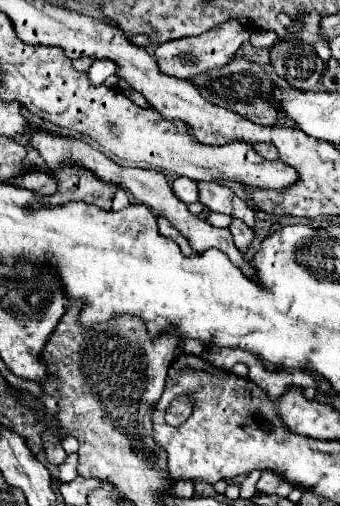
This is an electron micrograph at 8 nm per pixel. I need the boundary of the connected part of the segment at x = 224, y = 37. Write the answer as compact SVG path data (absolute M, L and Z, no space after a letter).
M227 22L223 26L215 26L199 36L177 38L177 40L169 40L165 44L159 44L155 50L155 60L157 60L163 74L183 78L183 80L193 80L201 72L223 68L225 64L229 64L229 60L233 58L233 54L239 50L239 46L245 40L247 40L247 30L243 30L235 22Z

